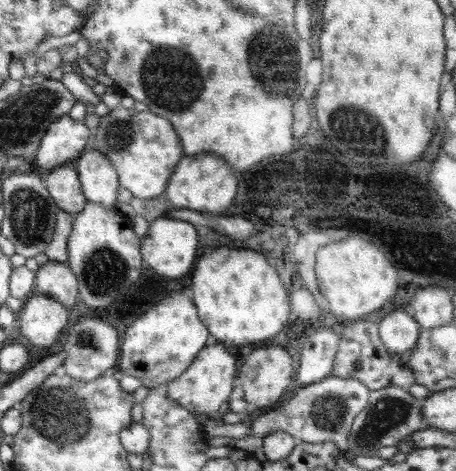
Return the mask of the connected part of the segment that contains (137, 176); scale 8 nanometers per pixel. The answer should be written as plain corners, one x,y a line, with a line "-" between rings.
122,106
100,118
99,126
91,130
94,150
104,154
119,176
119,186
134,198
150,200
165,193
169,178
184,157
184,148
172,124
150,111
136,112

